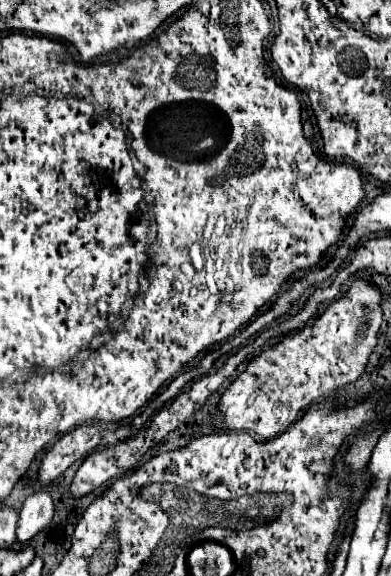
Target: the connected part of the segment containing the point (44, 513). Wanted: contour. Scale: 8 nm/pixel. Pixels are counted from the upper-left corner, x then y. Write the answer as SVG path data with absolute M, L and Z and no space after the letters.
M38 491L30 495L24 501L24 507L20 511L20 519L16 527L16 541L22 545L32 541L44 527L50 525L52 513L54 513L54 507L48 493Z

